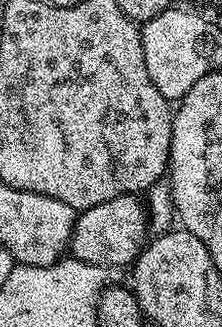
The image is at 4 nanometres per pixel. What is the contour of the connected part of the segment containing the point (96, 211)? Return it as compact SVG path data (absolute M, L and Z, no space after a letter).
M132 193L119 195L115 199L107 199L107 203L99 203L99 207L83 209L77 213L68 252L72 260L88 265L129 267L137 260L146 244L145 229L147 233L147 209L142 198Z

